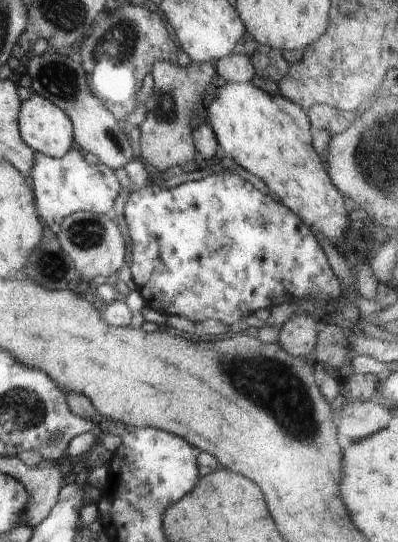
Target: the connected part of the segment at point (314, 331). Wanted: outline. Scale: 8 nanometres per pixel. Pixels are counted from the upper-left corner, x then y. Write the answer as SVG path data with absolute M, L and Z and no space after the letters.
M294 314L282 325L278 343L290 355L304 358L315 348L320 326L310 315Z

